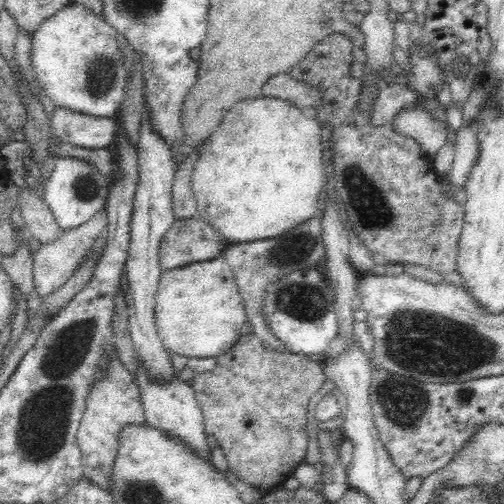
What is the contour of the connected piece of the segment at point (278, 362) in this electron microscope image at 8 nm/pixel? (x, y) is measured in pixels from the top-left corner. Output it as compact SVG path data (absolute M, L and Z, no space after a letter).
M248 334L217 357L217 363L212 372L195 374L189 382L203 414L205 434L218 441L229 470L242 482L262 494L274 491L306 456L308 401L327 379L323 361L271 350Z

